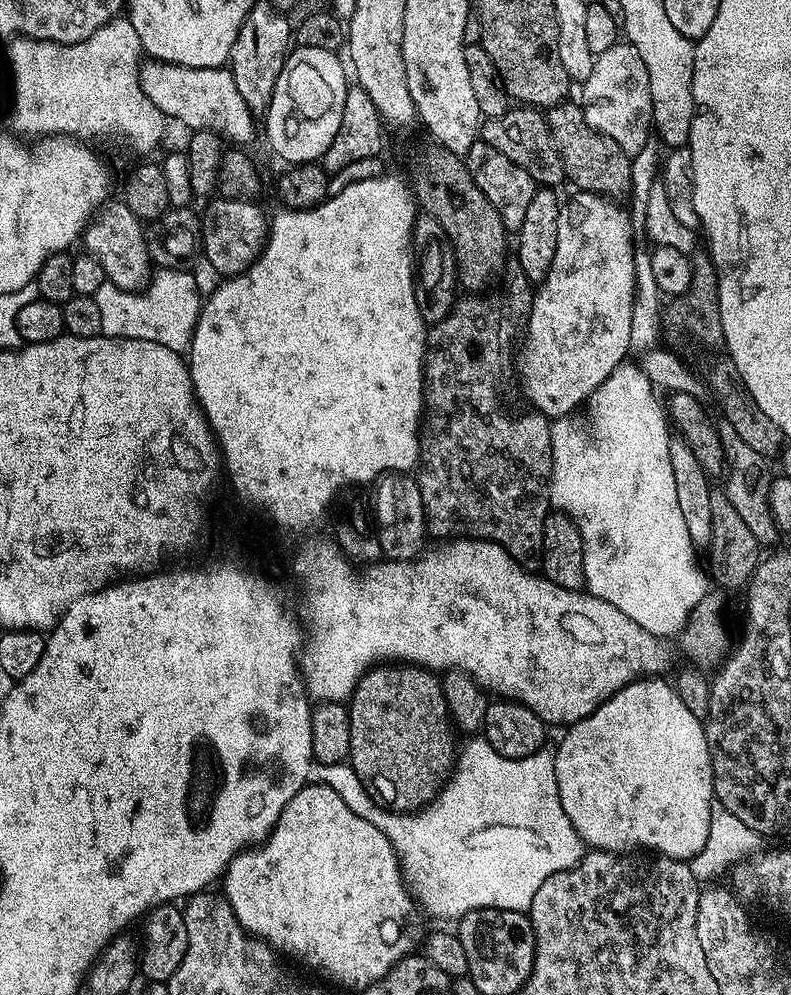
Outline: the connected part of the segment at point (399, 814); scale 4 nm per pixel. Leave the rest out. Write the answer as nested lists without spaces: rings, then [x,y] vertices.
[[[469,740],[472,741],[461,752],[459,749],[454,767],[440,791],[419,810],[389,810],[381,806],[352,769],[351,763],[316,764],[314,768],[319,783],[334,789],[358,818],[366,818],[388,840],[395,852],[403,883],[410,889],[415,903],[420,903],[430,915],[452,922],[459,921],[461,916],[475,908],[527,913],[534,902],[534,894],[538,894],[538,886],[542,886],[546,878],[570,870],[586,851],[584,841],[574,826],[570,826],[570,818],[566,818],[566,810],[562,810],[551,751],[541,750],[530,758],[511,760],[502,758],[488,740]]]

